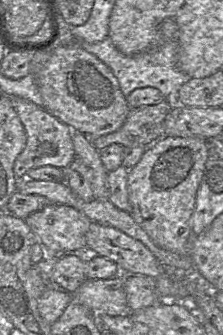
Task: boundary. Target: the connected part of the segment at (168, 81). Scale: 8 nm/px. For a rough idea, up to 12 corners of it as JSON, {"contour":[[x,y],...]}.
{"contour":[[175,18],[160,26],[154,48],[122,54],[108,37],[71,45],[112,71],[125,97],[152,87],[174,99],[191,79],[177,66]]}

